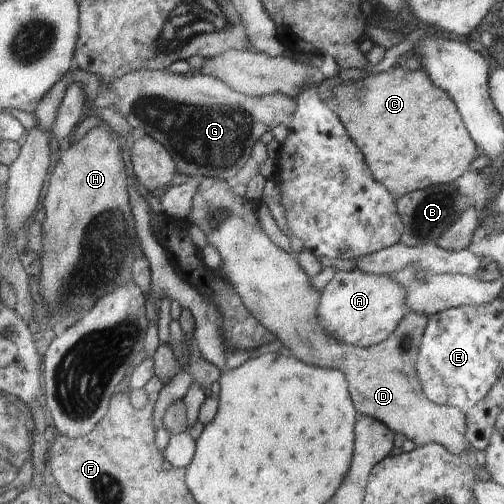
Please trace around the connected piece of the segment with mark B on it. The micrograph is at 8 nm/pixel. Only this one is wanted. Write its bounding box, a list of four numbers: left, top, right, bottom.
[395,184,474,247]

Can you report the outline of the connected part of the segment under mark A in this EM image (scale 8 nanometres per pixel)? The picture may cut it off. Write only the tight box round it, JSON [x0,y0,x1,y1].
[318,269,409,347]

